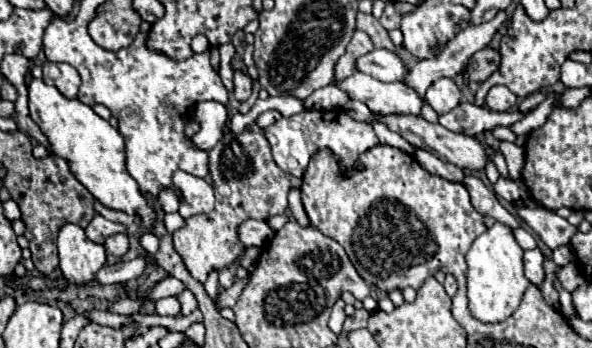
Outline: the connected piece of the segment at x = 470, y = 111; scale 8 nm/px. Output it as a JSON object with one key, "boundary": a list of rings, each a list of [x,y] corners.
{"boundary":[[[459,104],[449,114],[439,116],[439,124],[445,126],[447,130],[451,130],[451,132],[479,136],[479,134],[489,132],[489,130],[493,130],[497,126],[507,126],[509,128],[511,124],[519,122],[521,118],[525,118],[525,112],[521,112],[521,110],[497,114],[497,112],[491,112],[485,106]]]}

